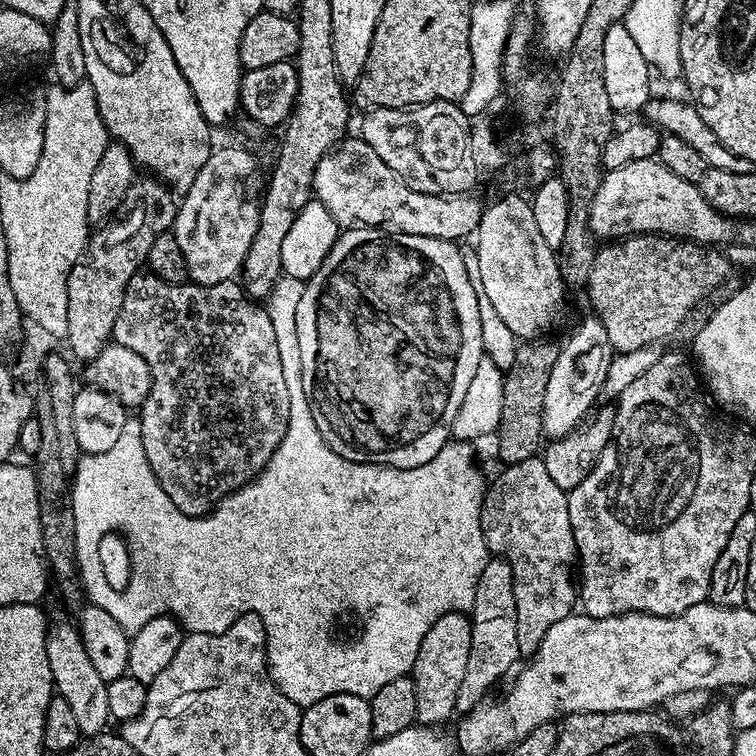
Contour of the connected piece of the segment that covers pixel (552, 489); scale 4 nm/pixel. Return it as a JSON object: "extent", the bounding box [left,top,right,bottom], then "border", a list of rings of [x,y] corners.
{"extent":[482,455,578,654],"border":[[[539,455],[526,458],[526,462],[518,462],[517,464],[509,464],[501,467],[501,472],[497,474],[496,481],[487,485],[484,493],[484,501],[482,502],[482,534],[486,538],[486,546],[489,553],[493,557],[505,560],[510,564],[510,574],[514,582],[514,607],[518,610],[518,646],[521,653],[531,654],[536,651],[536,645],[542,642],[542,638],[546,638],[546,630],[550,630],[550,626],[554,626],[554,622],[562,622],[562,618],[573,615],[574,609],[578,604],[578,588],[574,583],[574,565],[577,563],[576,543],[574,542],[574,534],[570,526],[570,510],[568,509],[568,493],[564,492],[556,485],[554,478],[550,478],[550,473],[546,470],[543,459]]]}

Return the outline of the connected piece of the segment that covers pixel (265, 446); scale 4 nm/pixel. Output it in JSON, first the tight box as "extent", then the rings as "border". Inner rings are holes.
{"extent":[112,270,290,516],"border":[[[141,270],[134,278],[130,278],[126,286],[122,310],[114,322],[112,340],[134,350],[134,354],[146,358],[146,366],[150,366],[150,394],[138,409],[138,419],[142,426],[142,446],[146,446],[146,462],[150,462],[150,470],[154,470],[162,490],[170,494],[170,502],[174,502],[174,506],[178,506],[182,514],[207,516],[221,500],[225,500],[243,484],[250,483],[268,465],[274,450],[278,450],[286,434],[290,418],[290,394],[286,390],[286,374],[282,374],[282,358],[278,358],[278,341],[274,339],[274,325],[270,323],[267,307],[261,306],[247,295],[235,279],[218,282],[216,285],[198,285],[191,282],[171,284],[152,272]]]}

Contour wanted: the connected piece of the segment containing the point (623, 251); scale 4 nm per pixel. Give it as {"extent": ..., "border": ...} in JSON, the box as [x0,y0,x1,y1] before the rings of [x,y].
{"extent":[584,233,732,353],"border":[[[640,233],[603,245],[584,288],[593,313],[606,326],[613,351],[629,353],[670,337],[689,310],[731,274],[732,268],[720,252],[656,233]]]}

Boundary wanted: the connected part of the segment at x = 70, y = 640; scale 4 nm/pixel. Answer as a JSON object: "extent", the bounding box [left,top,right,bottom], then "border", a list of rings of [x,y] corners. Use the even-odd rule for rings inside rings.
{"extent":[46,619,110,738],"border":[[[53,619],[48,625],[46,658],[50,662],[55,695],[70,702],[81,737],[91,738],[100,735],[110,724],[110,705],[106,699],[108,680],[102,674],[98,674],[98,670],[94,670],[94,663],[90,662],[86,647],[83,646],[79,627],[75,623],[71,624],[71,619],[65,619]]]}

